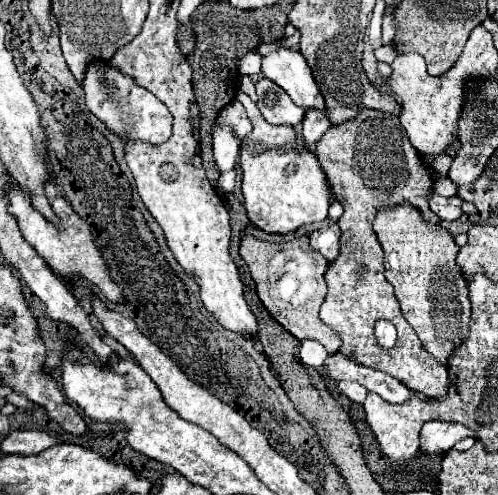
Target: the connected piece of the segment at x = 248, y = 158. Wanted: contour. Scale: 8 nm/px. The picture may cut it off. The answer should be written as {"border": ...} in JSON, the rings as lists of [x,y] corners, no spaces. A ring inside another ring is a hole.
{"border":[[[239,90],[235,98],[245,106],[253,124],[253,132],[243,138],[239,150],[239,164],[243,168],[243,196],[249,220],[257,228],[273,234],[295,232],[305,224],[325,220],[333,192],[317,156],[299,146],[291,126],[273,126],[265,122],[259,108],[245,92]]]}

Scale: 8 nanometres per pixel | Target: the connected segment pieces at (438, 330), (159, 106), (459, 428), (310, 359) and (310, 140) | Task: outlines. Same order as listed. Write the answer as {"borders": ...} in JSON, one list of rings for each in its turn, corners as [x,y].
{"borders":[[[[409,202],[379,210],[373,220],[373,230],[385,252],[385,278],[395,288],[405,320],[417,332],[423,348],[441,364],[447,364],[447,356],[467,338],[471,316],[467,282],[455,264],[459,246],[447,228],[427,224],[421,212]]],[[[93,62],[87,68],[83,90],[85,90],[87,108],[123,140],[133,138],[149,144],[163,144],[171,136],[173,116],[169,114],[167,106],[161,100],[155,100],[155,96],[149,90],[139,88],[133,82],[133,78],[123,76],[119,70],[109,68],[107,62],[97,62],[97,64]]],[[[435,420],[435,424],[425,422],[421,430],[421,450],[427,454],[445,454],[453,448],[453,444],[465,438],[469,432],[463,424],[447,424]]],[[[301,340],[301,346],[299,346],[299,354],[301,354],[301,360],[307,364],[307,366],[313,366],[313,368],[321,368],[323,362],[327,360],[327,350],[317,342],[317,340]]],[[[305,112],[305,118],[301,122],[303,126],[303,140],[309,148],[313,148],[317,144],[317,140],[323,136],[323,132],[331,126],[331,122],[327,120],[325,112]]]]}

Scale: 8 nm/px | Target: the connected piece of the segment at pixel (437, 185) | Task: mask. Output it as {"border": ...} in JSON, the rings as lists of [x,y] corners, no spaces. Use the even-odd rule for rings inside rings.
{"border":[[[437,178],[433,182],[433,190],[441,196],[455,196],[457,194],[457,184],[451,182],[449,178]]]}

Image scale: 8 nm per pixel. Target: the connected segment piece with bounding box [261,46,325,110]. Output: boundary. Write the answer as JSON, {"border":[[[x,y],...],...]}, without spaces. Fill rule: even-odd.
{"border":[[[279,46],[275,52],[265,56],[261,54],[261,72],[265,78],[281,86],[297,106],[305,110],[325,110],[325,100],[317,88],[305,56],[299,50]]]}

